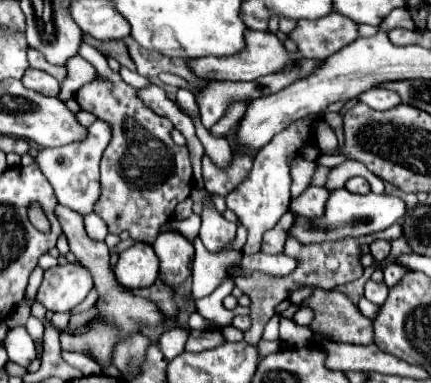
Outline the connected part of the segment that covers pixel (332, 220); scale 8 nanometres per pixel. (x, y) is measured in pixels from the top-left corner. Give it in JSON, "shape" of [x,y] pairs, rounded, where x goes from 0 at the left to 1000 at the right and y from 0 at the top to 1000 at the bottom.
{"shape":[[[791,488],[768,504],[749,572],[717,577],[717,572],[694,567],[675,593],[675,614],[684,614],[698,634],[745,634],[745,629],[773,629],[773,624],[791,624],[791,619],[838,619],[838,614],[875,608],[875,603],[907,593],[912,582],[930,577],[940,556],[944,556],[940,525],[916,509],[898,509],[898,504],[828,509],[828,504],[814,504],[800,488]]]}

